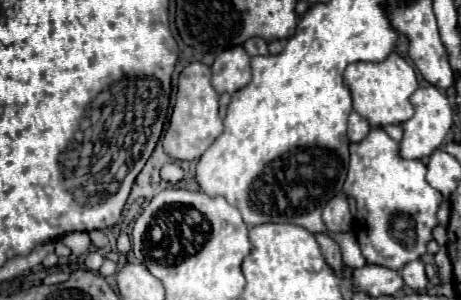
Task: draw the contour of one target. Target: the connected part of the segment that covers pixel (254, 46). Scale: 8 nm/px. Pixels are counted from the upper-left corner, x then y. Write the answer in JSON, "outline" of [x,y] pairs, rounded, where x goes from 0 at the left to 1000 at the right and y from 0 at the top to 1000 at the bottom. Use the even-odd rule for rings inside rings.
{"outline":[[[542,127],[542,133],[534,133],[529,167],[538,173],[538,187],[573,187],[577,180],[577,140],[568,127]]]}

